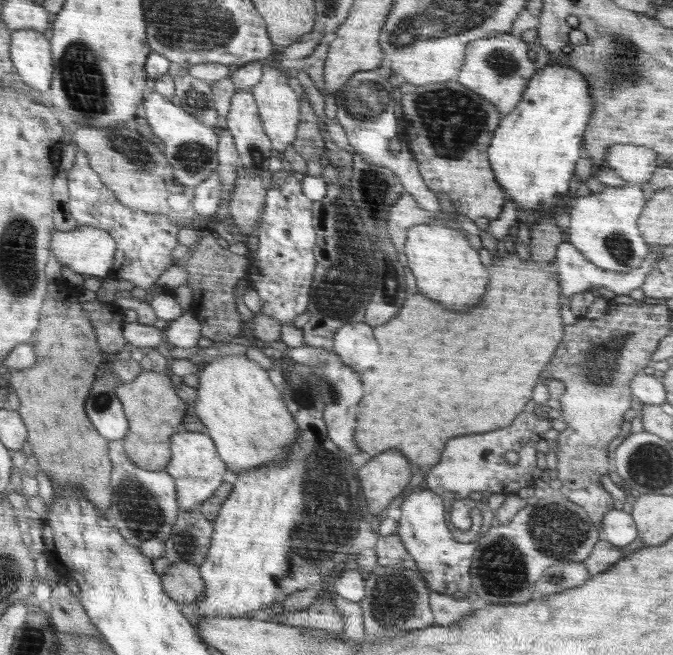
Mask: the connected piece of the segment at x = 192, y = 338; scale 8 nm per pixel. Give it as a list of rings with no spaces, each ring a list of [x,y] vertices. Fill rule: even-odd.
[[[195,311],[184,313],[171,320],[166,329],[167,344],[174,347],[192,348],[197,345],[201,335],[201,322],[196,317]]]

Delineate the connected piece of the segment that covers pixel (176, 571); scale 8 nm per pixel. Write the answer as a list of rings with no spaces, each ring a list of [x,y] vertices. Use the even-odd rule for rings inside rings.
[[[171,564],[161,576],[161,581],[164,582],[165,593],[180,605],[193,605],[204,599],[205,582],[196,565]]]

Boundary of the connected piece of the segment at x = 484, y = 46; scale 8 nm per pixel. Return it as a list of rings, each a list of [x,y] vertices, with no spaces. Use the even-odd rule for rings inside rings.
[[[511,33],[490,35],[468,44],[464,66],[458,74],[458,82],[467,89],[477,92],[482,99],[496,106],[503,117],[510,114],[523,99],[536,68],[528,58],[528,42],[516,38]]]

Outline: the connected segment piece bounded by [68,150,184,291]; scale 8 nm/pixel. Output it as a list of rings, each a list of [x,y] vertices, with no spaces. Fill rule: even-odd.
[[[77,151],[74,168],[69,172],[70,201],[68,207],[77,226],[95,226],[104,228],[116,241],[116,251],[108,277],[127,280],[134,286],[148,291],[158,284],[174,264],[181,264],[174,258],[174,248],[182,245],[183,223],[175,223],[160,213],[144,212],[130,208],[117,199],[117,195],[104,183],[100,174],[89,165],[89,157],[84,151]]]

